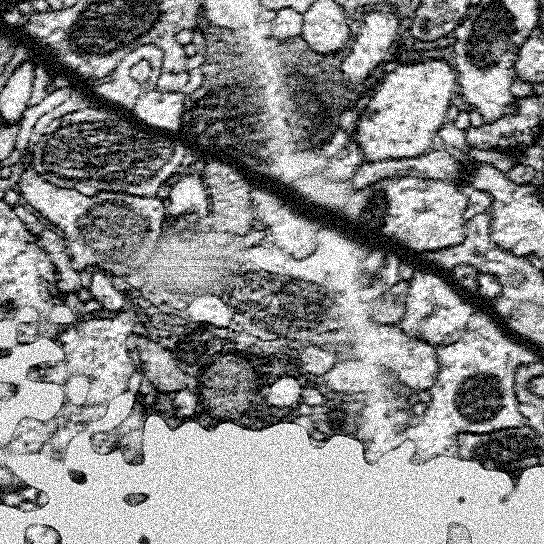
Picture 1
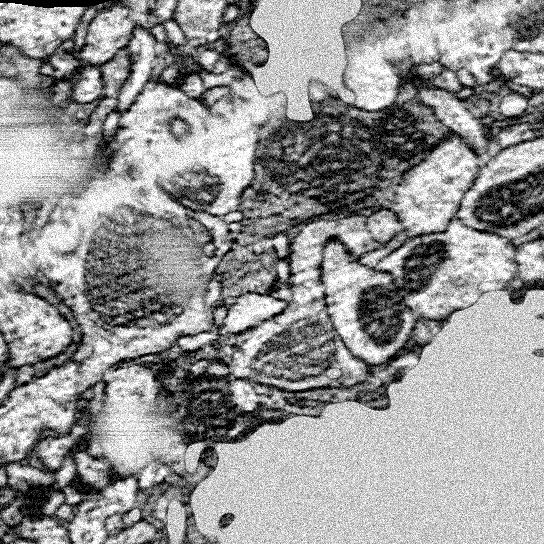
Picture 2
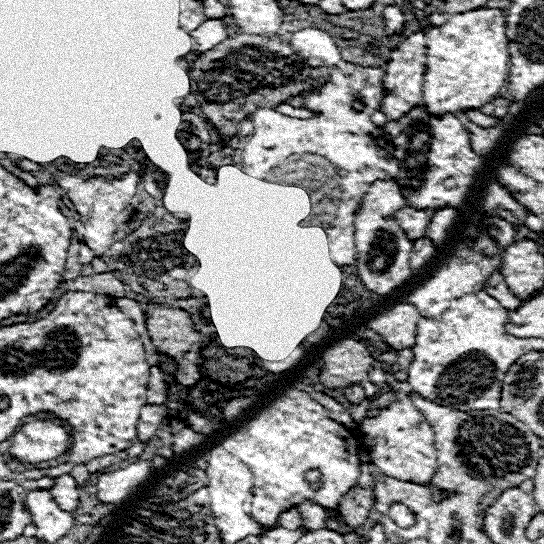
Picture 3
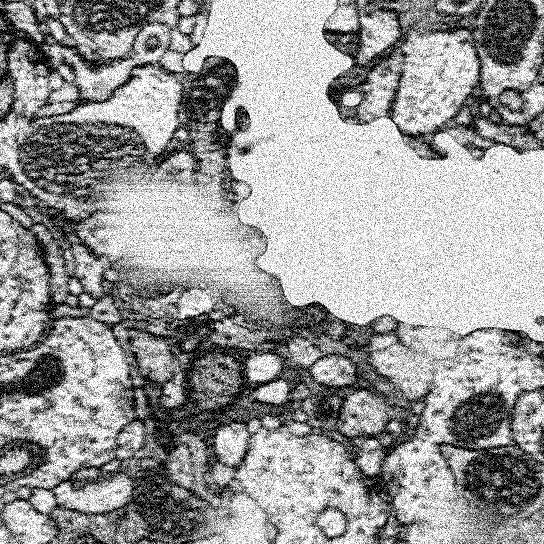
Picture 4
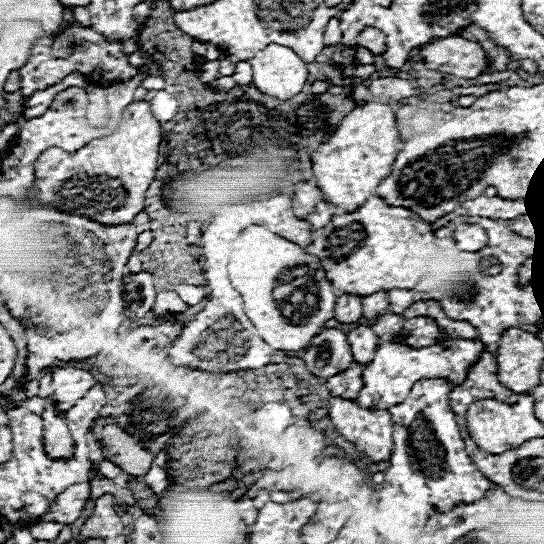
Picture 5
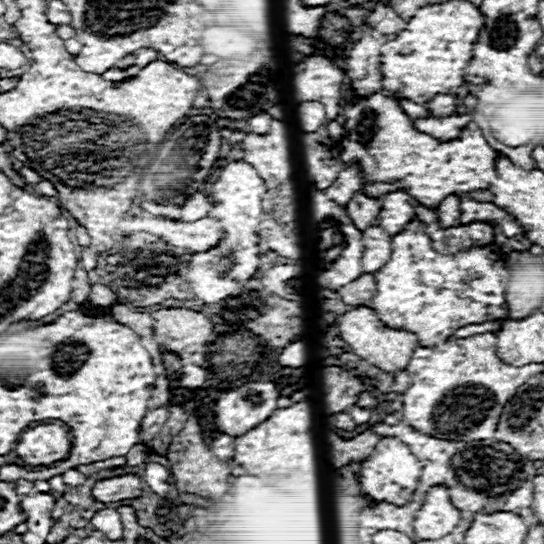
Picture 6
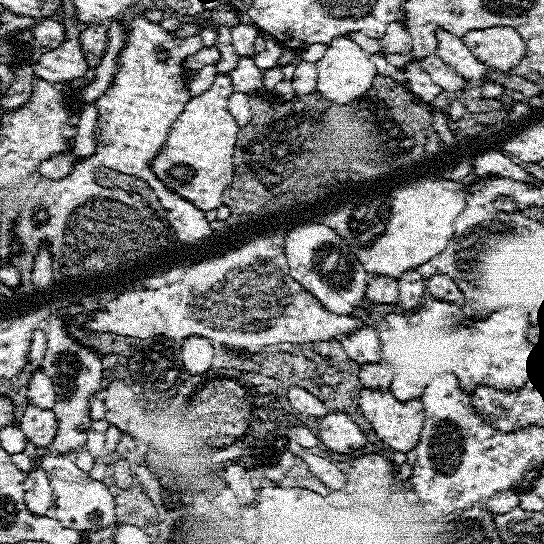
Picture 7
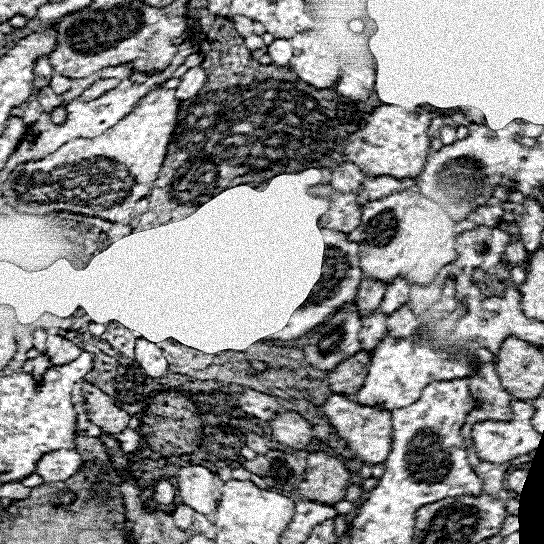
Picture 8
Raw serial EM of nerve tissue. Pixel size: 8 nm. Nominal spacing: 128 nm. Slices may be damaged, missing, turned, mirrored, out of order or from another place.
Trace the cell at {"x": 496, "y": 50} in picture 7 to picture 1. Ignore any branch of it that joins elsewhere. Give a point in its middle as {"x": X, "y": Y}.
{"x": 534, "y": 63}

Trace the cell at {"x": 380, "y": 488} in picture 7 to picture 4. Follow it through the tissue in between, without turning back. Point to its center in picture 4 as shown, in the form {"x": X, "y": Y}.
{"x": 363, "y": 415}

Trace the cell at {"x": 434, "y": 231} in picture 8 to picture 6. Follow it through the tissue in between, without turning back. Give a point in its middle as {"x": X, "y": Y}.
{"x": 397, "y": 159}

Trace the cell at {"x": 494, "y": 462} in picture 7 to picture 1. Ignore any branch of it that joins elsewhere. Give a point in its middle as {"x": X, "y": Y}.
{"x": 474, "y": 395}

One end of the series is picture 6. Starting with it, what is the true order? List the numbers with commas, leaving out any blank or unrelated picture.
6, 3, 4, 1, 8, 5, 2, 7

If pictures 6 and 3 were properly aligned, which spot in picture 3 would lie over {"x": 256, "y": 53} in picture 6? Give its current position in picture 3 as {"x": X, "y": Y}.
{"x": 239, "y": 38}

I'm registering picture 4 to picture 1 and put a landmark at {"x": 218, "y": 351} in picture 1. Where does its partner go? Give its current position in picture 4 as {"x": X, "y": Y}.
{"x": 207, "y": 355}

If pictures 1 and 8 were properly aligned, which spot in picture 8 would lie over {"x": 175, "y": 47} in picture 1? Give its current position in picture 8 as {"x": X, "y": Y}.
{"x": 166, "y": 47}

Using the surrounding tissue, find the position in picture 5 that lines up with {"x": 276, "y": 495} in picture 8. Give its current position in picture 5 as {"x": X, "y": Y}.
{"x": 304, "y": 494}

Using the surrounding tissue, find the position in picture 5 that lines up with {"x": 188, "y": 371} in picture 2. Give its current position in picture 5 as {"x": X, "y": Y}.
{"x": 126, "y": 379}

